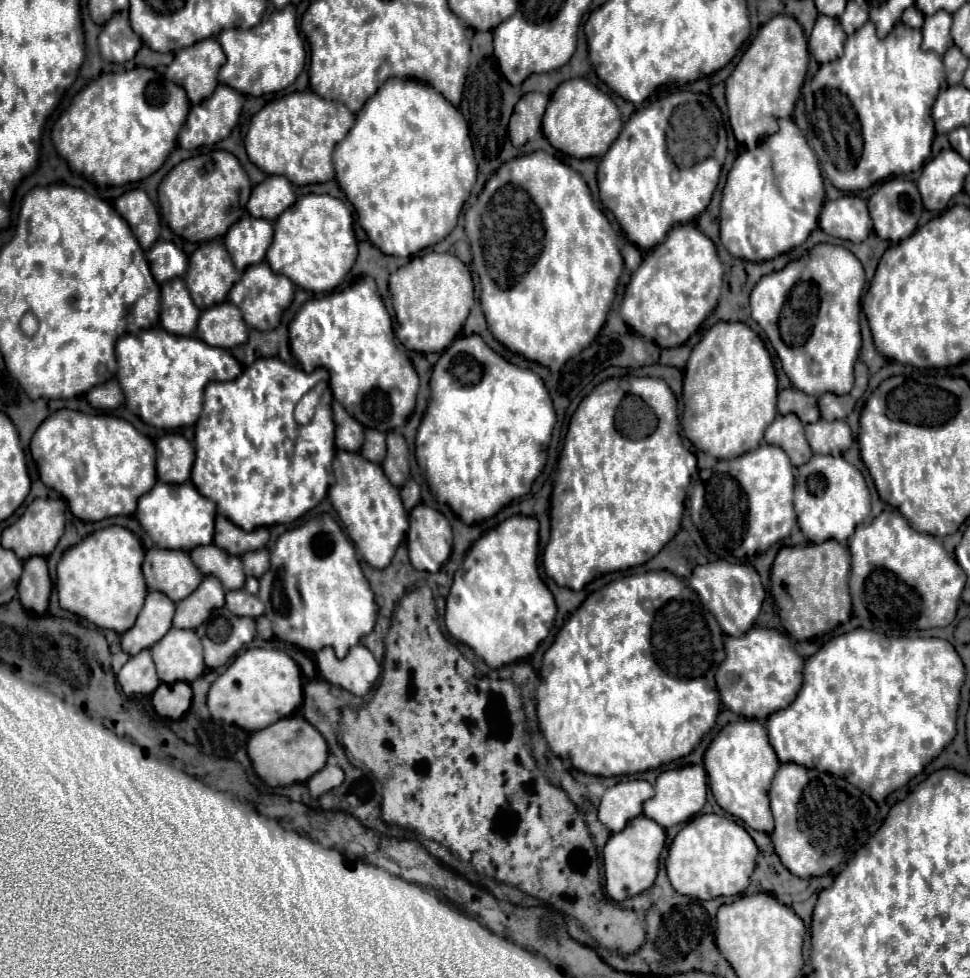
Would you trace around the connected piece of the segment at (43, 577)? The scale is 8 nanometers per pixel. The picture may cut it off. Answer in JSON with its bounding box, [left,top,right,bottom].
[18,557,52,613]

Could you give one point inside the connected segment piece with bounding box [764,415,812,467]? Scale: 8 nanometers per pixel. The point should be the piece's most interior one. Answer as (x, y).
(787, 432)

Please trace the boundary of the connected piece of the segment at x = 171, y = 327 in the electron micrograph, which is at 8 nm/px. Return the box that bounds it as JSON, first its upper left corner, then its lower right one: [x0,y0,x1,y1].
[160,277,200,335]

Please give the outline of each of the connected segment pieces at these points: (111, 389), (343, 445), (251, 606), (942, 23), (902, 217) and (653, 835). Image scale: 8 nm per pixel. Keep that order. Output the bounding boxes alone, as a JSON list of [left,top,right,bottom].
[[88,379,124,409],[332,401,364,453],[226,589,264,617],[922,11,953,55],[868,179,924,243],[602,815,666,901]]

